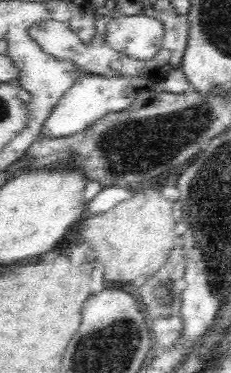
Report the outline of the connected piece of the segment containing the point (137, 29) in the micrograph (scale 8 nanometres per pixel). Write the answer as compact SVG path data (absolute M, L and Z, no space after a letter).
M120 16L108 24L105 40L115 53L146 61L157 54L164 35L164 23L156 18Z

